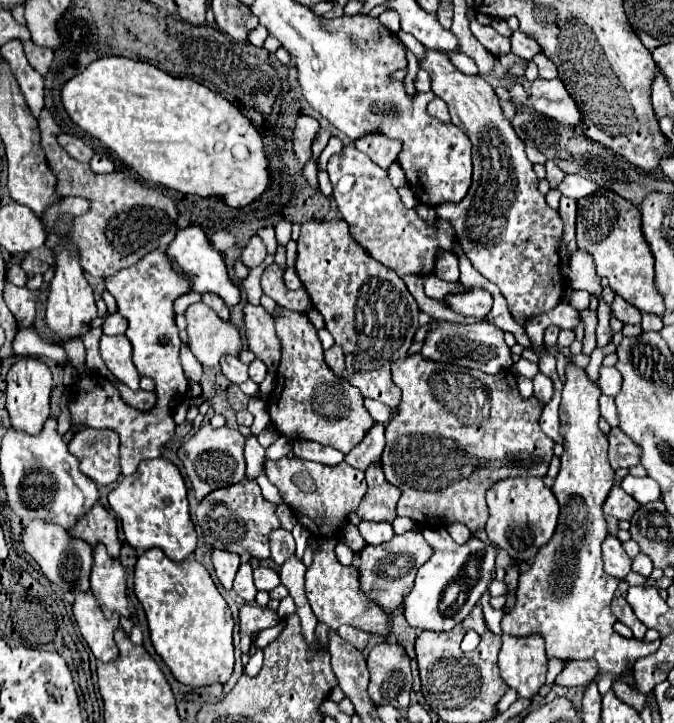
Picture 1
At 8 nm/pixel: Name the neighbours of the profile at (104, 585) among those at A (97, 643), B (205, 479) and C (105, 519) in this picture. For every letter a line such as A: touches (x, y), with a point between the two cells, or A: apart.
A: touches (101, 610)
B: apart
C: touches (106, 551)

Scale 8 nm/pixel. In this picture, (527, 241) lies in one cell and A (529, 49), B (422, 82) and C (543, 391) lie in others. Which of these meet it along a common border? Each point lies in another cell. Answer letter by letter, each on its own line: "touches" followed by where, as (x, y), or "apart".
A: apart
B: touches (429, 75)
C: apart

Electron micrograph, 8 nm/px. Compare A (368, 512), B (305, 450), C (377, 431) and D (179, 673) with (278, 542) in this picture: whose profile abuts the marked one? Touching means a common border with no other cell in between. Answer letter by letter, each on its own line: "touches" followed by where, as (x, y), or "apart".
A: apart
B: apart
C: apart
D: apart

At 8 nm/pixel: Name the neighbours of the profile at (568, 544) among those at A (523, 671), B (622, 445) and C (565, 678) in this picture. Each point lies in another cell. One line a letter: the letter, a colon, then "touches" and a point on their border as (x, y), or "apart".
A: touches (544, 646)
B: touches (608, 455)
C: touches (586, 658)

